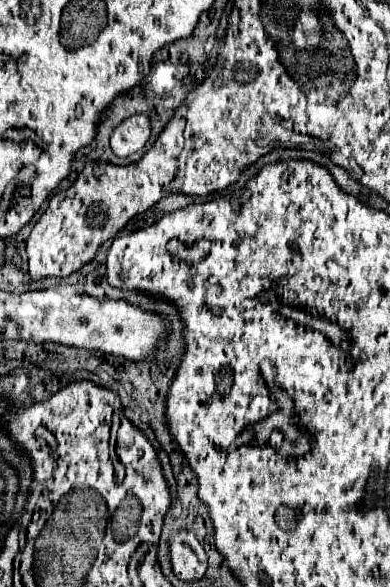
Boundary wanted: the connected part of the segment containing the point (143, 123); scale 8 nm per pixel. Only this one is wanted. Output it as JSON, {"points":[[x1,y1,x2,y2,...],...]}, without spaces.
{"points":[[135,113,121,121,111,135,111,149,117,157,127,157,145,147,151,135,151,119,145,113]]}

